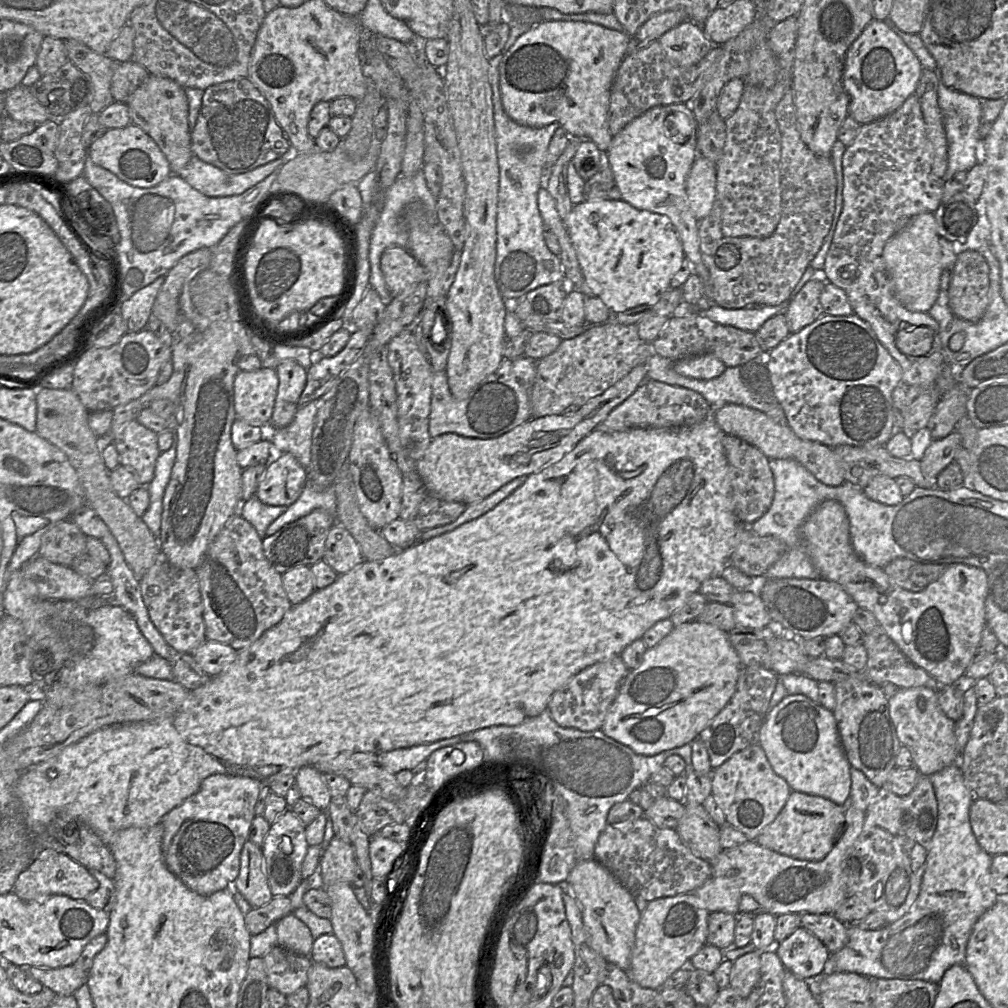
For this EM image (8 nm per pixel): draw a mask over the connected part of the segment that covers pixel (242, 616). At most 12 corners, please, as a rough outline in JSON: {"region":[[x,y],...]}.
{"region":[[239,513],[196,573],[207,640],[237,652],[292,606]]}

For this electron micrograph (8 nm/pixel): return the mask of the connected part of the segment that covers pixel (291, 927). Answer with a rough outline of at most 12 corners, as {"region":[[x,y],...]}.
{"region":[[293,913],[276,922],[278,945],[310,956],[314,938]]}

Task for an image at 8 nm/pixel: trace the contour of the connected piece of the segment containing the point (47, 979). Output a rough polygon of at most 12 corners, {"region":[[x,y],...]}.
{"region":[[73,965],[29,967],[28,974],[57,996],[72,995],[87,982]]}

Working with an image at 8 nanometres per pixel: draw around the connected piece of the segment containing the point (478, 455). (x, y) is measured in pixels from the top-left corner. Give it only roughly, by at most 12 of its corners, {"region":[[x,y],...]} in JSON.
{"region":[[634,367],[570,416],[431,440],[415,471],[470,505],[559,461],[647,380]]}

